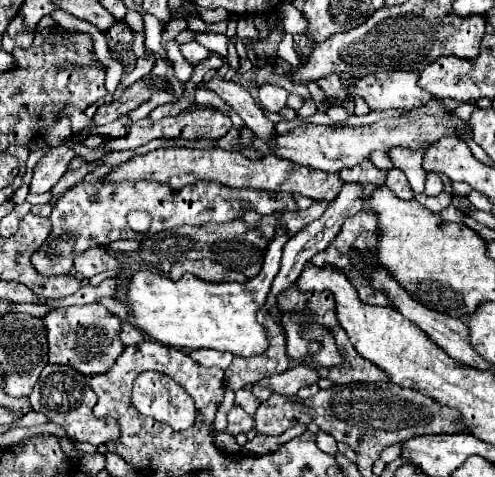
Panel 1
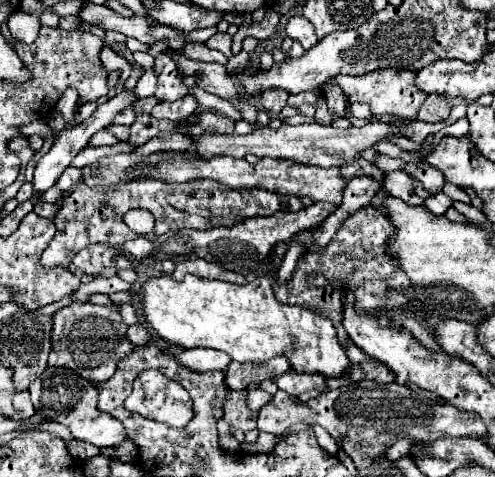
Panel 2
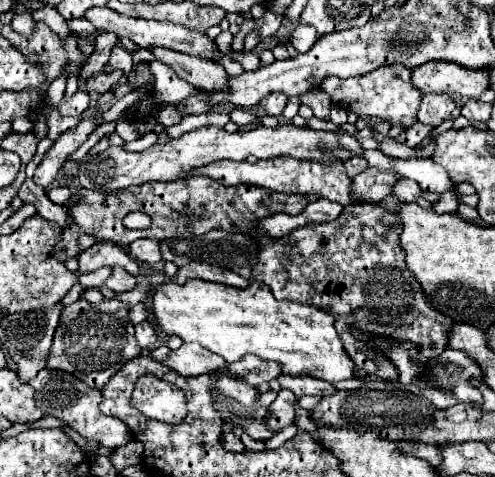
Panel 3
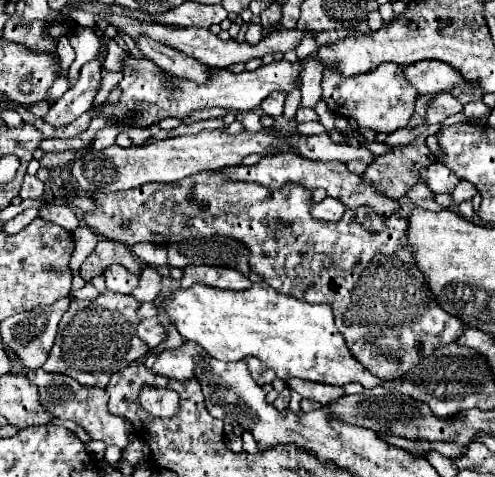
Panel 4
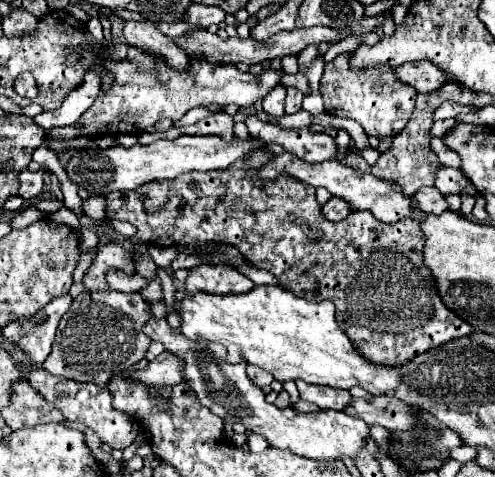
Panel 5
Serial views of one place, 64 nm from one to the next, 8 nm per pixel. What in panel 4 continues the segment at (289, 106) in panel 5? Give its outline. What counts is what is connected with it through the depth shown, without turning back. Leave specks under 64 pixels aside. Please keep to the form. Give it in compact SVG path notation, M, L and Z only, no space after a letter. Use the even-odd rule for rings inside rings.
M296 88L294 92L290 92L288 96L286 96L286 108L284 108L284 116L286 118L294 118L294 114L296 114L296 110L300 108L300 90Z

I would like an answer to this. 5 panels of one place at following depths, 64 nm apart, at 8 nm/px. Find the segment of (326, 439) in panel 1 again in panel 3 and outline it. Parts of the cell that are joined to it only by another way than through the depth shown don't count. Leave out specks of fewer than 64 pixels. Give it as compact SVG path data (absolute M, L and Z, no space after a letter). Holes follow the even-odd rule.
M298 404L295 405L296 420L295 425L303 431L314 432L317 426L310 420L310 413Z

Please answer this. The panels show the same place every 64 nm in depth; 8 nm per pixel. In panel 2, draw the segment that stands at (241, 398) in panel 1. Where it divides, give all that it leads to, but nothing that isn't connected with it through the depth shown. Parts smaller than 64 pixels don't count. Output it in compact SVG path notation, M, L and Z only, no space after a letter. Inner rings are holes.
M248 390L248 408L252 412L258 412L262 408L262 404L268 404L272 400L272 394L264 392L264 390Z

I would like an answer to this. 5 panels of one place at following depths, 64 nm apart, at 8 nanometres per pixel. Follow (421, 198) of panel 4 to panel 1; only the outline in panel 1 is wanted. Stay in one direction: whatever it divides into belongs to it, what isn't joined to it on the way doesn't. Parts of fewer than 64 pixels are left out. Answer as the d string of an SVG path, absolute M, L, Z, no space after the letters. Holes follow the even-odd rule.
M392 168L392 170L388 170L388 178L386 178L386 186L398 196L398 198L414 198L414 192L412 192L412 188L410 188L410 184L408 184L408 180L406 180L406 174L402 172L402 170L398 170L398 168Z

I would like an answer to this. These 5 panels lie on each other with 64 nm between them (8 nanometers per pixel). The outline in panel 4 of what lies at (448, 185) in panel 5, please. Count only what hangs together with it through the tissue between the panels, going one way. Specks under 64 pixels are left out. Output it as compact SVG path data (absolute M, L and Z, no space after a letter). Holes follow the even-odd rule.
M436 162L430 168L424 170L424 174L420 174L422 178L426 178L426 186L430 186L436 194L444 194L444 192L452 192L456 188L456 184L460 180L456 180L456 176L452 174L450 168L446 168L444 164Z

